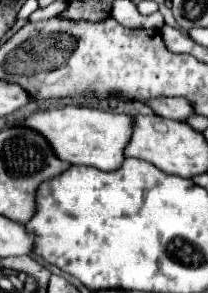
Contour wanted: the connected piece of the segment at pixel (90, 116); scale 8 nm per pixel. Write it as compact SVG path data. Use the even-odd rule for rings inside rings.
M62 106L46 112L36 112L20 124L30 126L40 134L46 134L46 138L50 138L50 142L54 144L54 152L58 154L58 158L64 158L70 164L94 166L106 172L122 168L124 150L134 132L134 116L104 112L86 106Z

